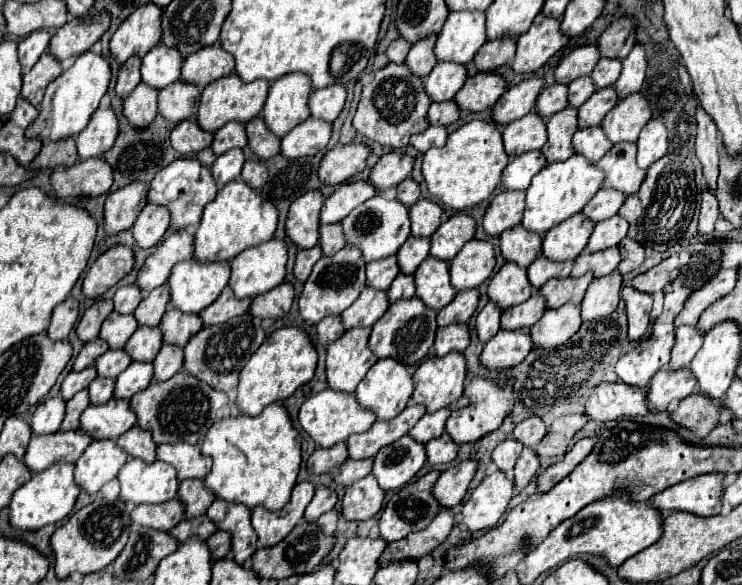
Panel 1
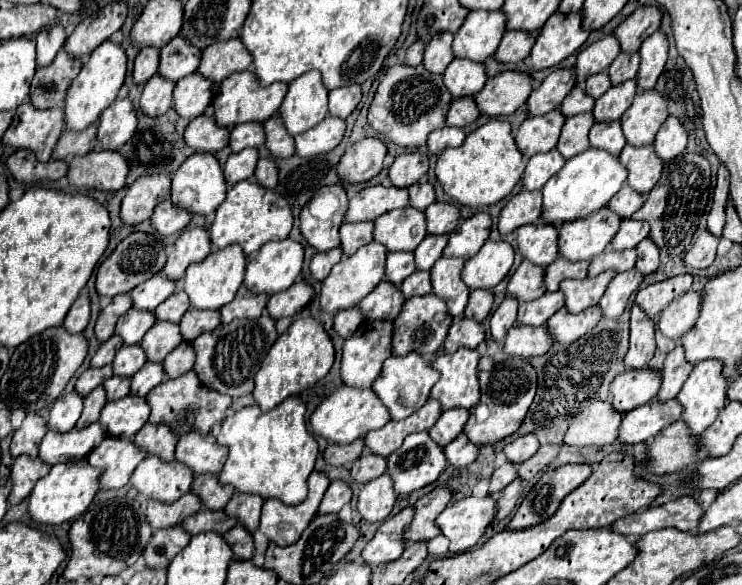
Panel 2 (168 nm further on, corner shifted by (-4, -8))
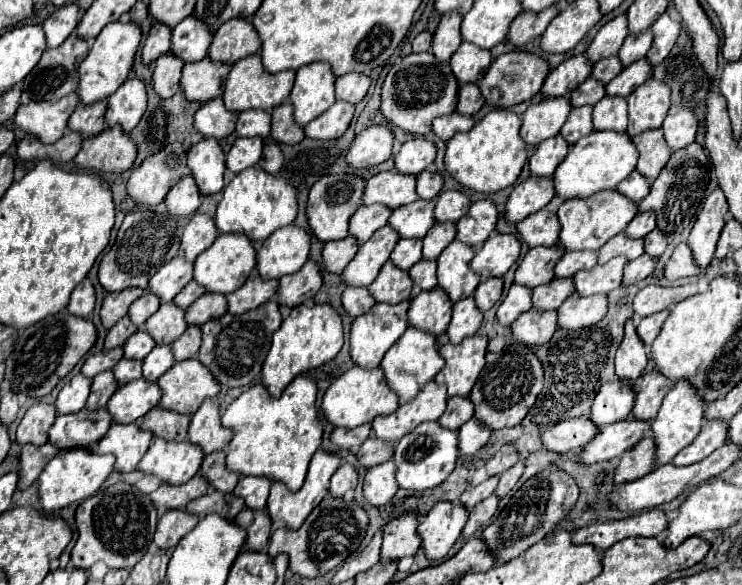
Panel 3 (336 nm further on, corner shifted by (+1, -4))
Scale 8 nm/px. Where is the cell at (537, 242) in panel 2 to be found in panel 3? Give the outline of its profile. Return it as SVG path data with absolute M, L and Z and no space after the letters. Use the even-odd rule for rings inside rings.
M543 208L537 214L531 214L529 218L521 220L517 224L517 232L529 248L555 246L559 240L559 222L555 214Z

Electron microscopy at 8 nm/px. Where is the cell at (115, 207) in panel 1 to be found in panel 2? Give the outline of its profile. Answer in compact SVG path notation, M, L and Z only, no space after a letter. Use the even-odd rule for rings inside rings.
M152 174L146 178L138 178L128 190L122 200L122 222L124 224L140 224L150 218L154 206L170 198L170 176L166 174Z

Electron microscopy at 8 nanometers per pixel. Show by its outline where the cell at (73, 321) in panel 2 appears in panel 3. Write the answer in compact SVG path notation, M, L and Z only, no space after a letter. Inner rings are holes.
M85 278L73 292L71 292L71 300L69 300L69 314L73 316L81 316L81 318L91 318L95 308L95 290L91 286L91 282Z

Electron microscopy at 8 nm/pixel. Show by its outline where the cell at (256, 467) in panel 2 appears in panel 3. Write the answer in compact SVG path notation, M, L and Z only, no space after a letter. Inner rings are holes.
M305 374L295 378L281 398L271 398L261 384L247 388L221 416L221 426L233 430L225 458L227 470L241 476L263 476L271 482L283 482L289 490L297 492L303 486L309 460L317 452L323 436L315 398L315 380Z

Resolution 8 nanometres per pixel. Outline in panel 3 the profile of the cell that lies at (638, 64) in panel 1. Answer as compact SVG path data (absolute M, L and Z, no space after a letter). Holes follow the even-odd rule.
M661 14L659 20L651 26L651 30L653 30L653 44L647 52L647 62L655 68L667 58L667 54L675 46L675 40L681 32L681 24L673 20L669 14Z

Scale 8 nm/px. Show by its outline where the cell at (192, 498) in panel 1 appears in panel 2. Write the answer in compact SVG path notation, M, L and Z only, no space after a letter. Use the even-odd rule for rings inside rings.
M202 474L202 476L194 478L192 492L202 498L202 502L204 502L206 508L220 510L232 498L234 488L232 486L222 486L222 482L218 482L218 476L214 476L214 474Z

